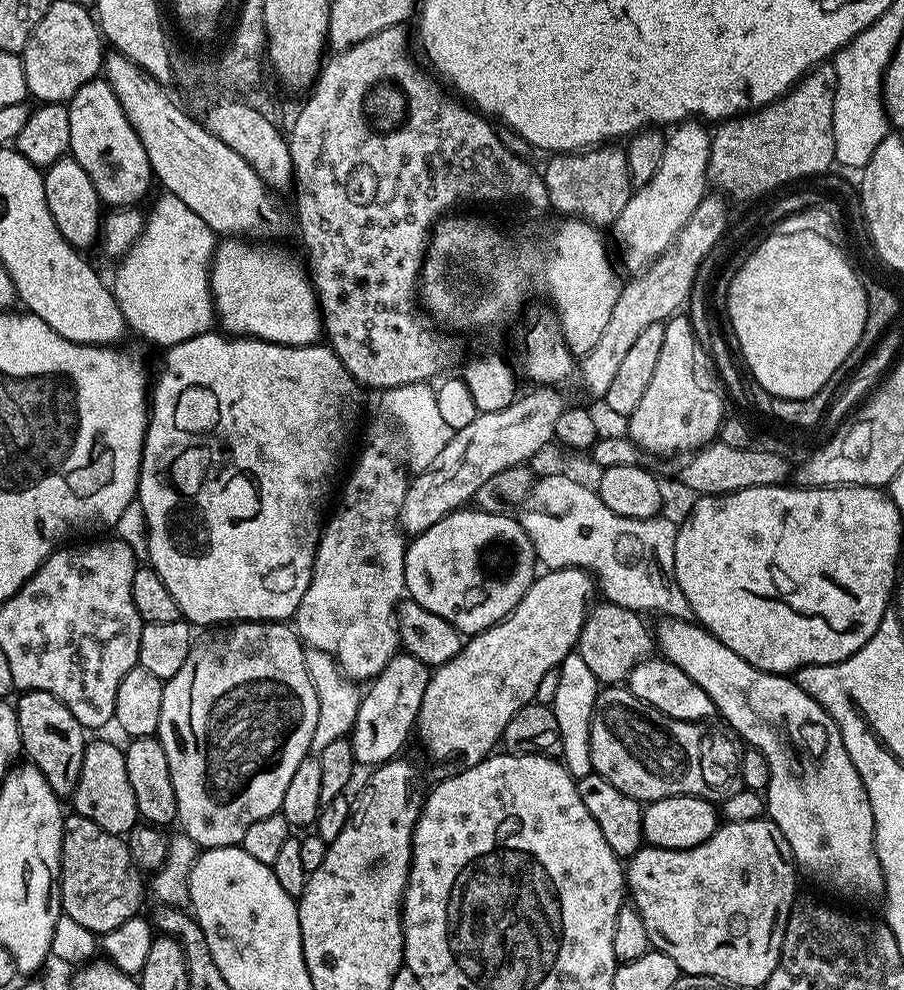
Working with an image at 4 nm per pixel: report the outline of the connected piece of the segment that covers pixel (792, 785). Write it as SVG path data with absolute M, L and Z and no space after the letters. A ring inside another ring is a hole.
M671 618L661 619L659 623L660 625L654 628L654 640L658 645L659 651L660 648L664 651L661 652L663 659L669 660L674 666L678 666L678 670L690 674L690 678L694 678L694 682L698 682L698 686L702 686L702 690L706 690L706 694L710 694L710 702L714 702L719 719L724 719L729 724L727 727L741 741L743 741L742 739L745 740L743 743L747 747L757 748L766 758L768 769L770 770L770 778L766 789L766 816L767 819L776 823L778 830L782 830L782 834L792 851L792 859L796 861L797 869L803 875L805 872L814 883L825 884L830 891L837 892L840 896L853 896L856 900L868 900L871 896L876 895L879 897L884 891L884 871L880 869L880 859L875 849L876 827L874 826L874 814L870 806L870 798L868 797L866 786L854 766L854 762L850 762L850 754L846 754L846 746L842 742L842 734L838 730L834 718L830 718L828 711L818 702L814 702L814 698L810 698L810 694L806 694L806 690L802 690L796 685L795 679L779 672L763 672L754 666L750 666L750 662L746 662L746 658L738 658L738 654L734 654L734 650L730 650L730 646L718 642L718 638L709 634L699 624L691 622L689 619L674 620Z

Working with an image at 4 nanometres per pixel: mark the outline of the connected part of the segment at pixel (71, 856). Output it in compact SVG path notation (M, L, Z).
M69 815L64 829L64 844L60 847L60 906L63 915L70 917L78 926L97 934L113 932L122 922L133 919L140 908L140 876L137 865L129 852L129 845L121 837L107 832L97 824L89 824L84 816Z

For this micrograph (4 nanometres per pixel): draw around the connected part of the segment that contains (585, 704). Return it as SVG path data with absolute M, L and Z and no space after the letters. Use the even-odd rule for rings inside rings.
M578 654L567 656L558 669L558 694L554 694L554 702L550 705L554 718L558 718L558 730L562 738L562 763L564 769L574 778L593 775L590 758L590 726L592 715L596 709L596 699L600 697L602 685L596 679L594 670L582 662Z

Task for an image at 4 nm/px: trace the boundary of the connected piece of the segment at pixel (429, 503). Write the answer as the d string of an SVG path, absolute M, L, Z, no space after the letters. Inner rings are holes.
M540 386L532 391L536 392L517 395L502 410L477 413L473 422L451 435L434 466L411 479L400 511L401 531L405 535L413 537L424 533L449 513L469 503L479 486L494 474L523 465L538 450L556 440L558 417L566 407L560 393L563 391L552 386Z

